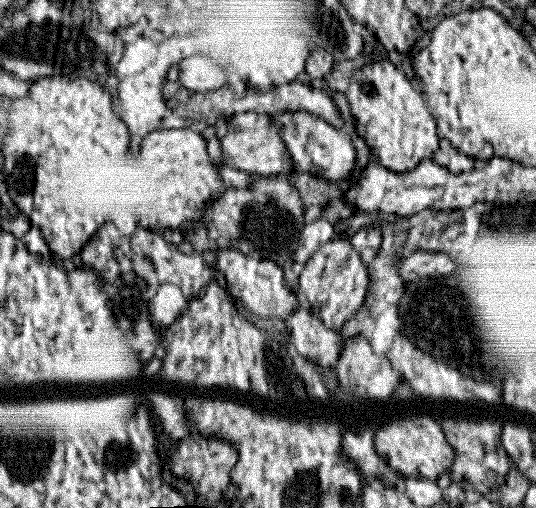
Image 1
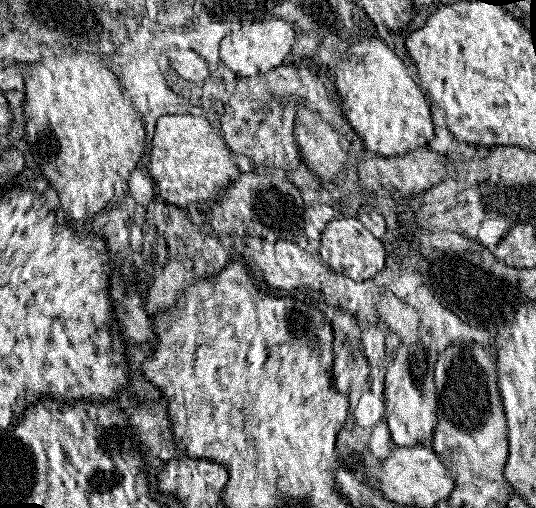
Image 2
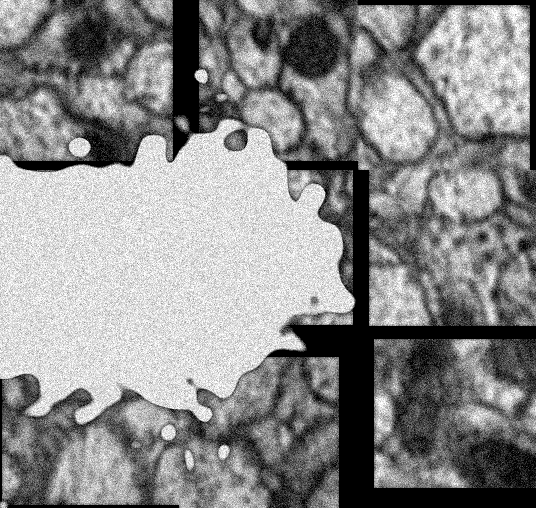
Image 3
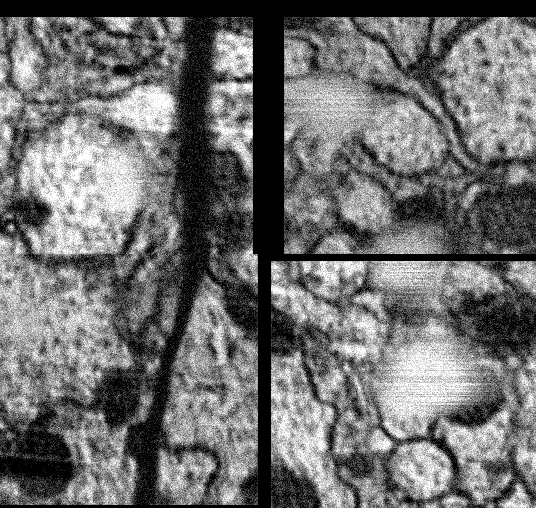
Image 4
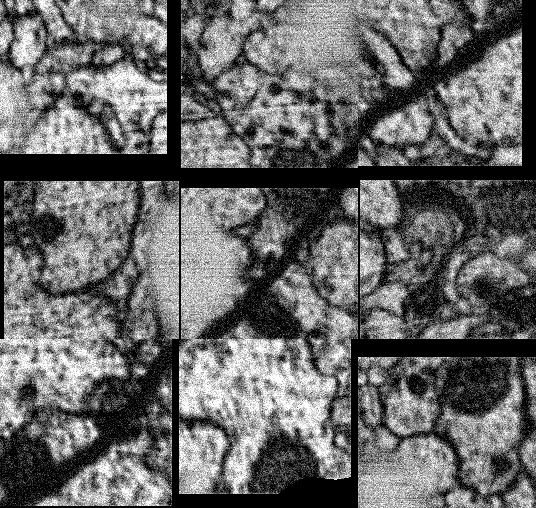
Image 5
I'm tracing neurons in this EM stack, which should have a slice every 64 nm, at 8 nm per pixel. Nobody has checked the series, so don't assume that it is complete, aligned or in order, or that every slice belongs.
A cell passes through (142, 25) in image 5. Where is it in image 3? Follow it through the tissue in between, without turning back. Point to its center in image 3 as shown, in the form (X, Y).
(382, 205)

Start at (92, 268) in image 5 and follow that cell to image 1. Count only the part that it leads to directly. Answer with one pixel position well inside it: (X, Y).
(65, 150)

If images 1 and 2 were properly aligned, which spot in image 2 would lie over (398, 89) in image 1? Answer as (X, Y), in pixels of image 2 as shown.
(385, 65)

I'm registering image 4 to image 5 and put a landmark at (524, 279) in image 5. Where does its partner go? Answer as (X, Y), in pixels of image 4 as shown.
(511, 293)

